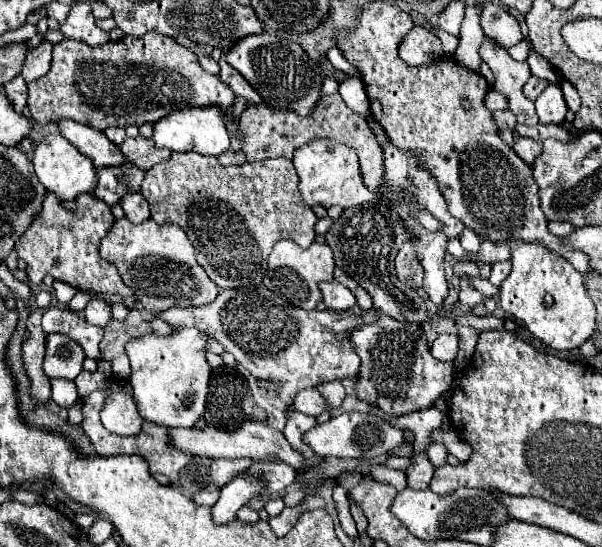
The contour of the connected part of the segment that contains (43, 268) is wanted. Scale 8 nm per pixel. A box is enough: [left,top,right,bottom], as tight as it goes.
[16,192,136,308]

